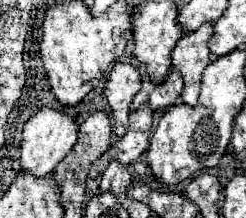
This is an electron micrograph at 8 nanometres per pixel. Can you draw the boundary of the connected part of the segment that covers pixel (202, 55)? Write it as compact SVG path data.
M205 22L193 32L185 32L181 40L173 48L173 68L177 68L183 76L183 102L193 106L199 98L201 74L211 62L209 38L213 36L213 24Z

